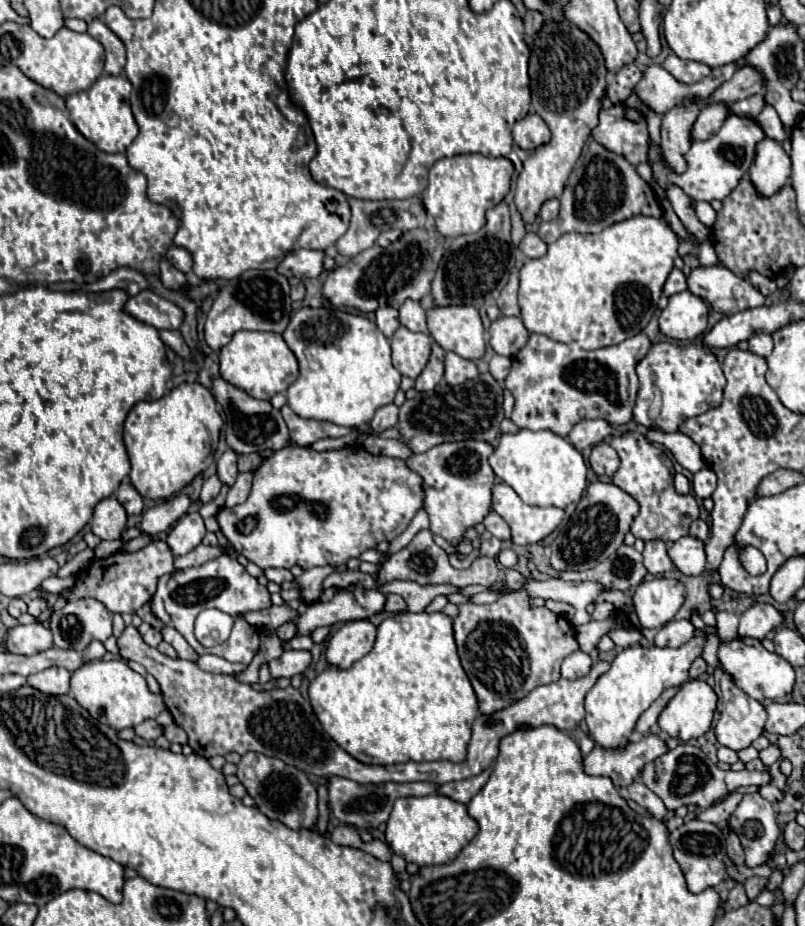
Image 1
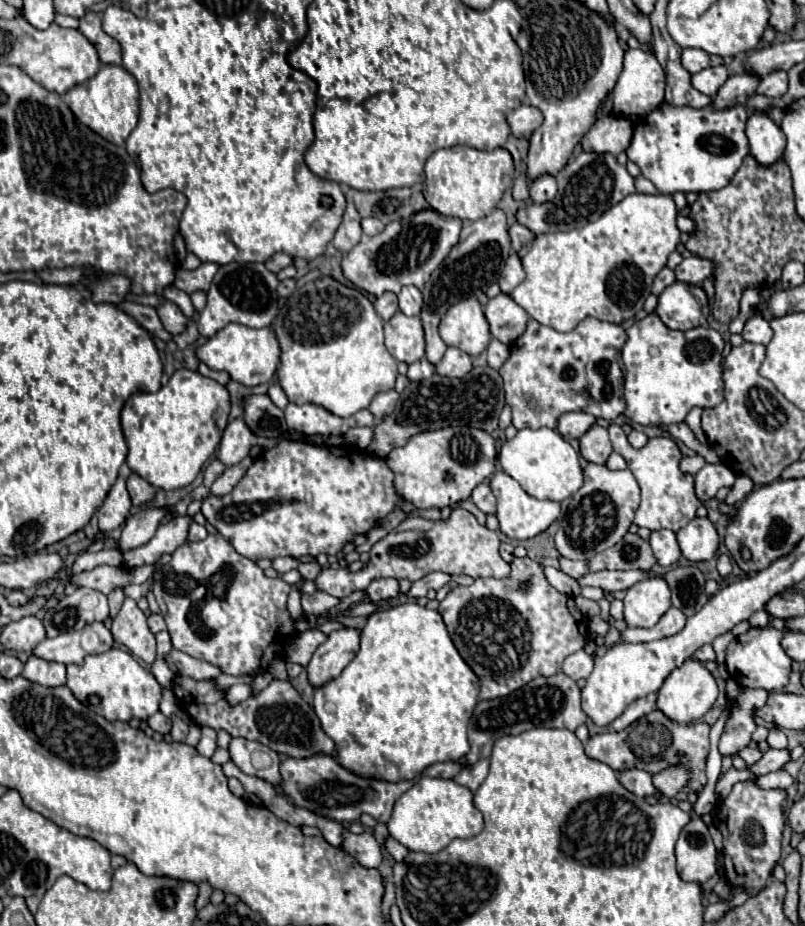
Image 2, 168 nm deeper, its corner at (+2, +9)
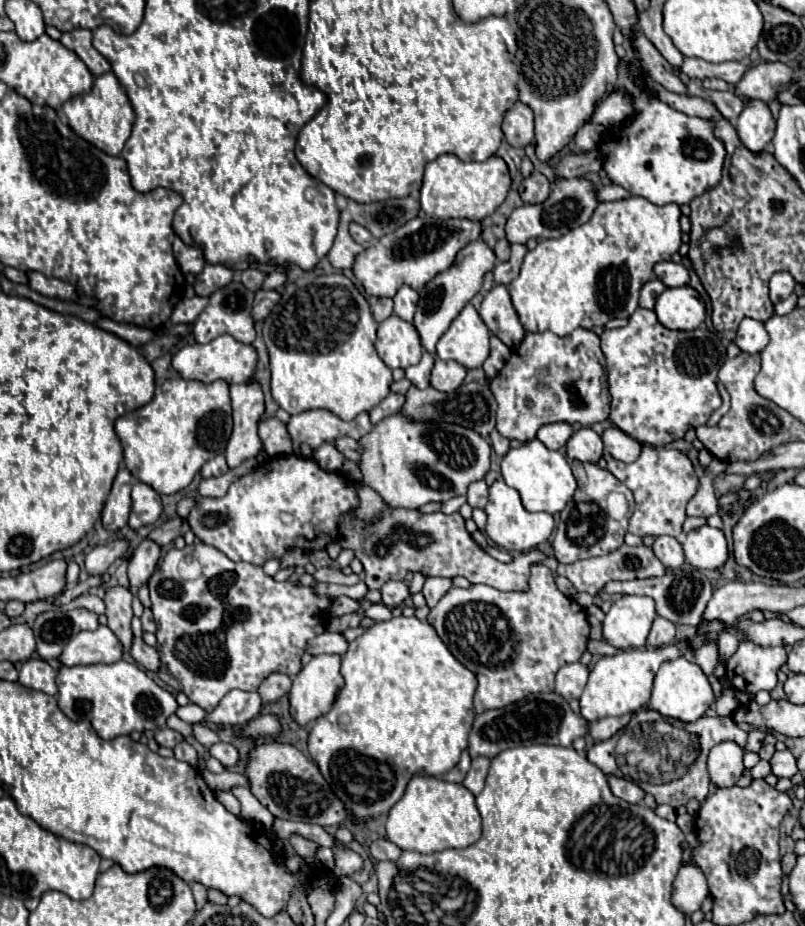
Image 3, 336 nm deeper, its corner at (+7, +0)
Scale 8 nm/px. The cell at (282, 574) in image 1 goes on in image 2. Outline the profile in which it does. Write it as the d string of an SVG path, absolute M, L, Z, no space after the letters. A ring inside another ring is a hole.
M299 563L297 571L303 575L303 579L315 579L319 575L321 567L319 567L319 563Z

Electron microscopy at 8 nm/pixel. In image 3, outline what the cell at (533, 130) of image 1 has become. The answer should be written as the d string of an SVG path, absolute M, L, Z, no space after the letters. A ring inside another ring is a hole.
M516 102L506 114L504 114L504 122L502 122L502 130L506 140L516 146L516 148L524 148L534 140L534 116L530 106L526 106L524 102Z

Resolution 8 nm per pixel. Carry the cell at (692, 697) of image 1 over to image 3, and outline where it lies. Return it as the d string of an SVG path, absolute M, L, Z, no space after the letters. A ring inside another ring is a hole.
M684 656L672 662L664 662L664 666L660 666L660 670L656 672L652 698L650 698L652 710L670 718L678 718L682 722L696 722L698 718L704 716L704 712L710 708L712 702L714 702L714 692L706 674L698 664L688 662Z

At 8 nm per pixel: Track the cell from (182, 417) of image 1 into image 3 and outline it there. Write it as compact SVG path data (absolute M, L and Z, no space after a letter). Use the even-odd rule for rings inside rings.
M170 378L162 384L160 392L146 406L120 416L114 428L124 448L124 464L136 480L152 486L158 494L180 492L192 482L206 460L222 454L226 448L226 442L232 434L232 406L228 384L224 380L204 384L200 380Z

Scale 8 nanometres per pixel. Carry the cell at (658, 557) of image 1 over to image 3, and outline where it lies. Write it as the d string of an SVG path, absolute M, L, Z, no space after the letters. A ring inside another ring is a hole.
M658 536L654 546L652 546L652 550L658 556L658 560L670 570L674 570L674 568L684 564L682 544L676 538L672 538L672 536Z

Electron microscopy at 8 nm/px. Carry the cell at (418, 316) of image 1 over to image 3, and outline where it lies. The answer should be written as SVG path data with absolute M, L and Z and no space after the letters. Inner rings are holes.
M402 286L394 296L394 314L398 314L406 322L412 322L416 314L416 304L418 304L418 292L412 290L410 286Z

